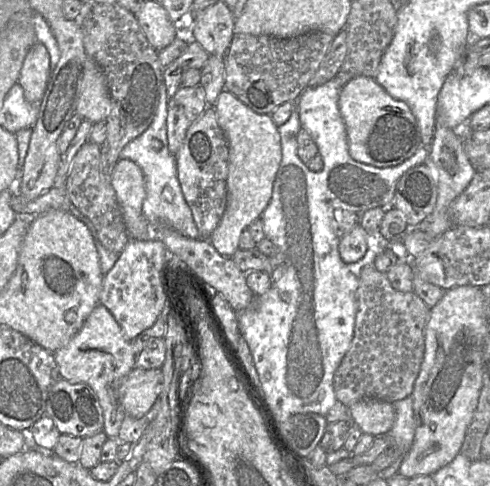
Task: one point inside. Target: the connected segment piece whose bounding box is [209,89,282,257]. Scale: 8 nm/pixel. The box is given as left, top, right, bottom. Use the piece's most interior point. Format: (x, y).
(255, 153)

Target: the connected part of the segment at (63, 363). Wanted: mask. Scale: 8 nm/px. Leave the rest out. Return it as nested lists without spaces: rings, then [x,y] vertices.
[[[99,303],[70,341],[53,353],[61,379],[71,384],[85,383],[96,393],[103,411],[103,432],[109,438],[117,438],[126,416],[119,388],[122,380],[135,368],[136,354],[130,341],[111,312]]]

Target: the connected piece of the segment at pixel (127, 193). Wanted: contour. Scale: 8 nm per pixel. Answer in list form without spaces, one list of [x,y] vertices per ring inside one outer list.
[[[119,159],[111,175],[118,204],[130,239],[148,239],[148,220],[142,212],[146,197],[145,178],[142,169],[135,162]]]

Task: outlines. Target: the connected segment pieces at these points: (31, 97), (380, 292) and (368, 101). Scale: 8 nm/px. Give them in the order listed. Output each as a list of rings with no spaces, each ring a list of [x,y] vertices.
[[[36,41],[28,51],[20,72],[18,84],[30,103],[41,102],[50,76],[50,55],[46,47]]]
[[[374,264],[365,265],[358,275],[357,313],[352,344],[334,374],[334,391],[338,401],[345,406],[363,399],[380,399],[395,402],[411,396],[419,374],[425,351],[425,326],[430,308],[414,292],[394,289],[386,274],[378,271]]]
[[[358,76],[340,90],[338,106],[345,124],[350,156],[376,167],[391,167],[412,157],[421,145],[421,133],[409,106],[391,97],[374,78]]]

